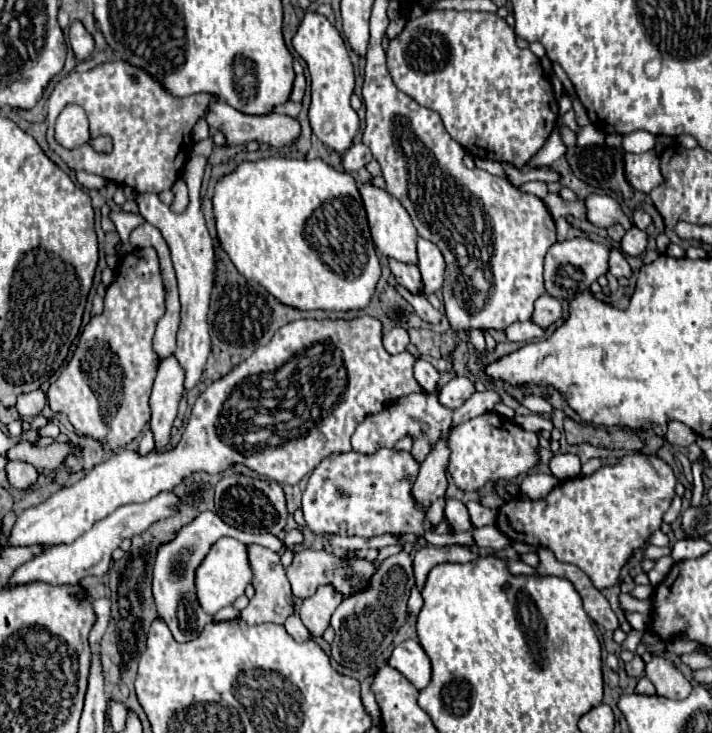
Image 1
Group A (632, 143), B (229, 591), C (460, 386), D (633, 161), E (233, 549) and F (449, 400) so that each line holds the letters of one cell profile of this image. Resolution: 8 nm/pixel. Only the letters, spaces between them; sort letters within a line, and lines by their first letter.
A
B E
C F
D

